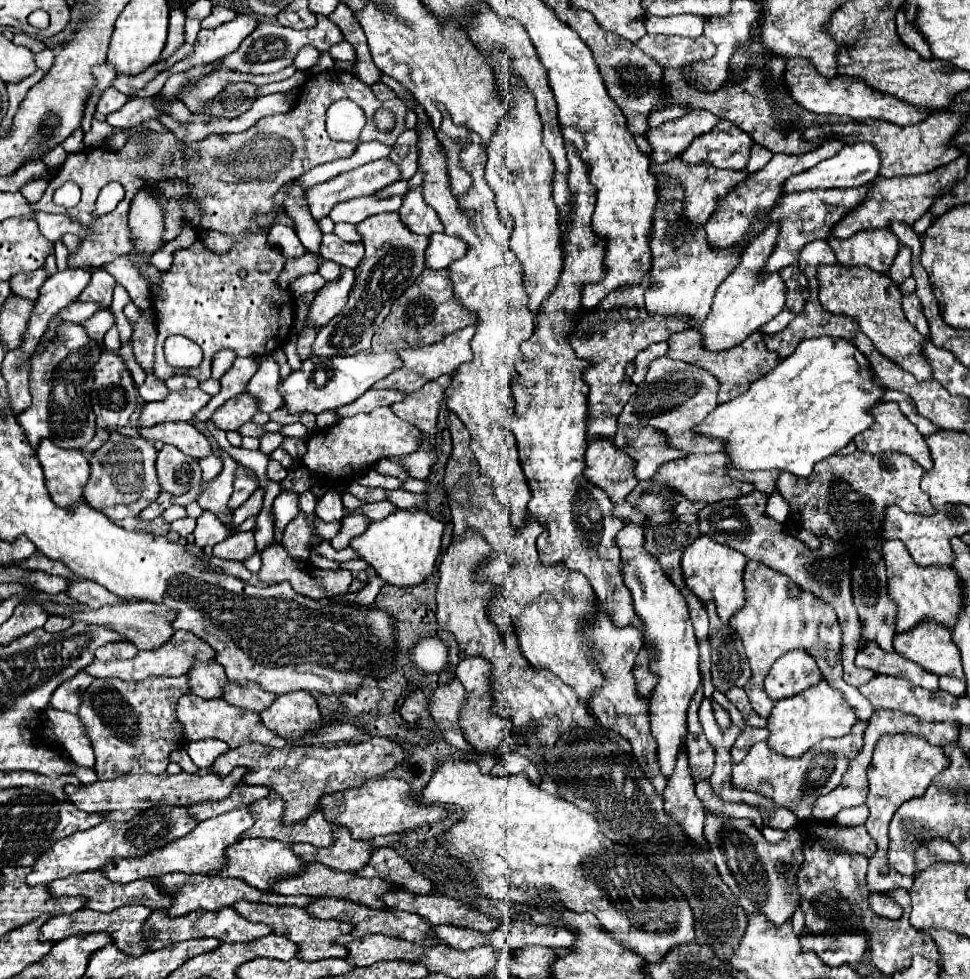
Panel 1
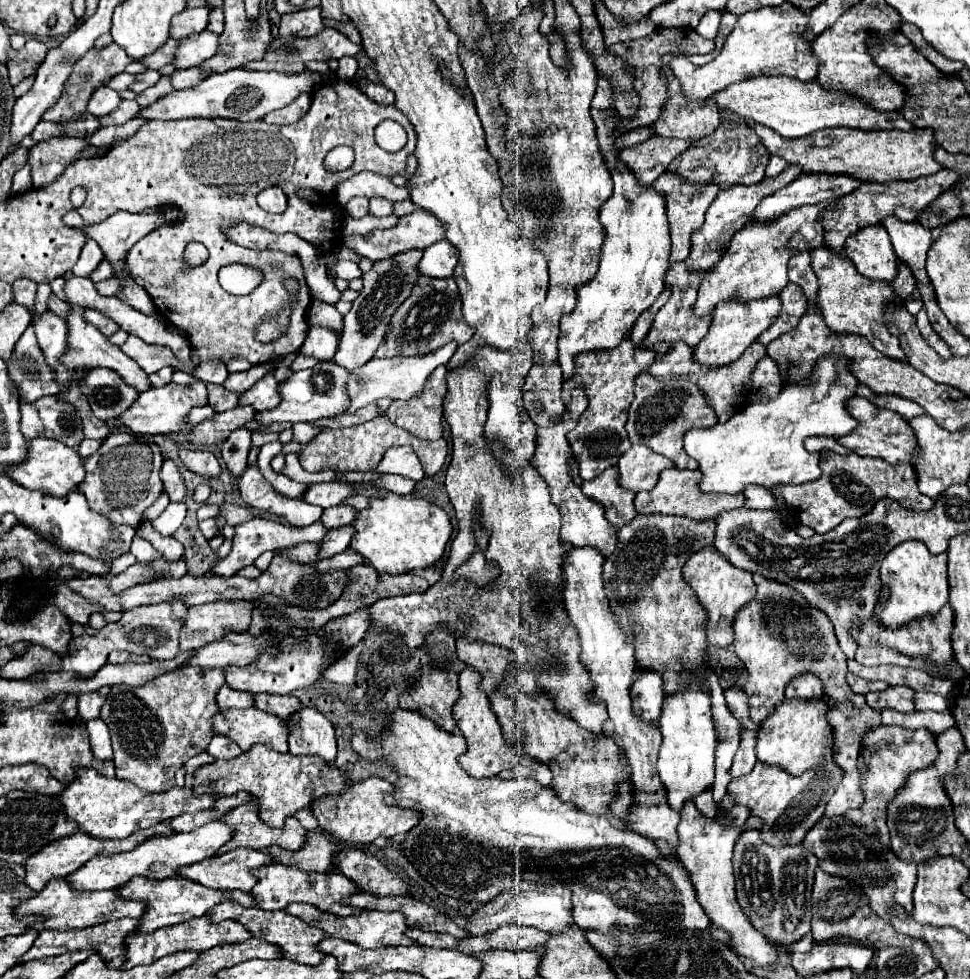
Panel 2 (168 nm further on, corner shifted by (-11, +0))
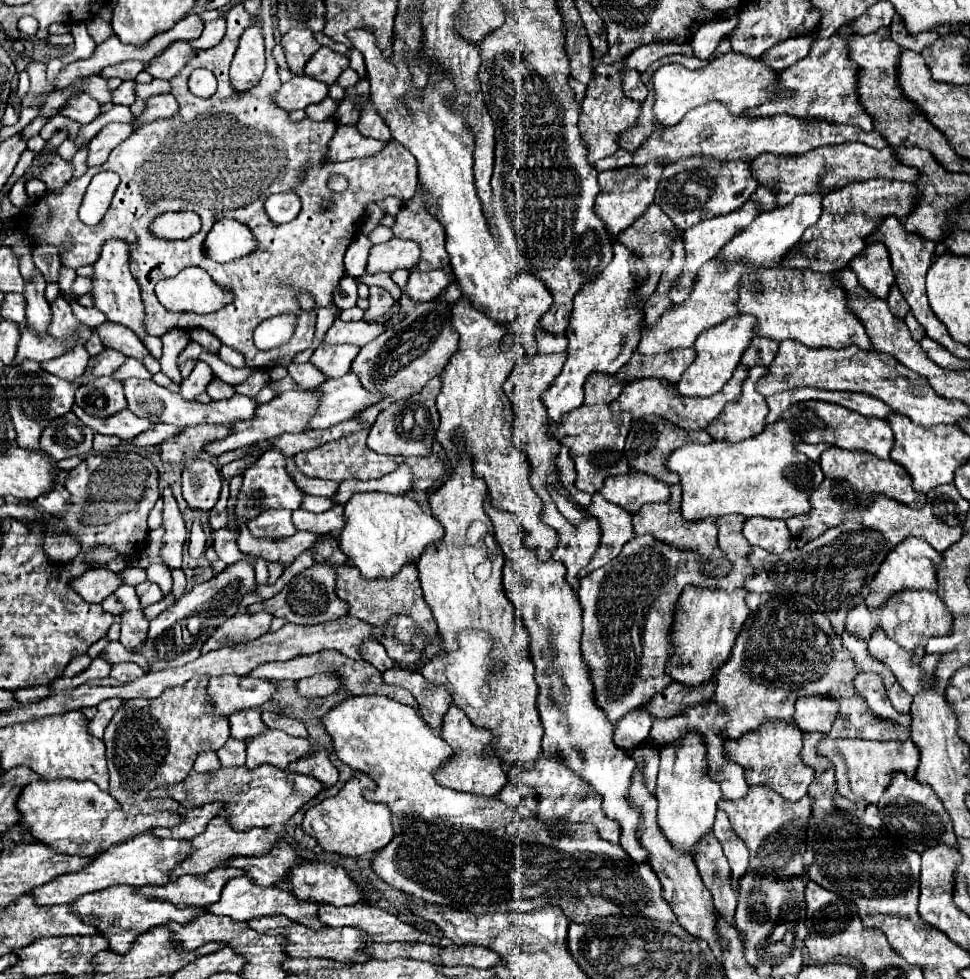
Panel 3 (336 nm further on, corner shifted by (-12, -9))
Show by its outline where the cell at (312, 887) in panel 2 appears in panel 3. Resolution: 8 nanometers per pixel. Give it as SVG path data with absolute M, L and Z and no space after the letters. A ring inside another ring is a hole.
M236 876L236 878L230 878L222 890L222 896L220 896L220 902L208 906L208 910L212 914L222 914L222 916L230 916L232 920L252 920L252 918L262 918L262 916L272 916L272 914L284 914L288 916L290 920L296 920L308 928L314 928L314 930L322 930L324 928L324 922L320 922L320 916L318 916L318 906L316 902L312 900L300 900L296 898L294 894L290 894L288 890L282 890L278 886L258 886L256 882L252 882L248 876Z

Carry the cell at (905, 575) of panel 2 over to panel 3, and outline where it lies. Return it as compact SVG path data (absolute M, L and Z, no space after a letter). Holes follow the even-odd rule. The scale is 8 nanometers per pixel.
M906 538L880 564L880 570L870 584L870 594L866 596L866 606L878 608L892 594L896 594L900 590L930 590L930 592L936 592L936 566L940 564L940 558L942 558L942 554L938 554L922 538Z

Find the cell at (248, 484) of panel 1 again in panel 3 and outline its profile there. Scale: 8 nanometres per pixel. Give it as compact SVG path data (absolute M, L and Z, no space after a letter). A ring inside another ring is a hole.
M264 510L248 522L248 528L254 536L292 536L296 526L292 524L292 510Z

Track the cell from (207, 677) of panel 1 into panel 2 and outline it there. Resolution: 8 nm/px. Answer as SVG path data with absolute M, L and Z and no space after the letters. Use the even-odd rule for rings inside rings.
M223 685L221 691L217 693L217 703L221 709L247 709L253 707L253 695L235 693L233 689L227 689L227 685Z

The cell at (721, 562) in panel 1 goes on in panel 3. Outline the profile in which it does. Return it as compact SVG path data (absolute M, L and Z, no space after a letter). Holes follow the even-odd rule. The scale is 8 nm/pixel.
M686 586L674 614L672 638L676 644L676 654L670 658L666 672L684 686L698 686L702 682L712 680L716 670L730 658L730 650L734 640L750 616L750 608L746 604L746 590L734 590L728 594L726 590L716 588L700 588Z

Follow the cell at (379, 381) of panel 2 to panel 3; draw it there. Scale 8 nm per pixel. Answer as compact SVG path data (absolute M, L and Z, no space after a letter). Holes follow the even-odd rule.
M352 372L326 380L318 392L320 406L310 420L310 428L330 428L334 424L346 422L386 398L386 394L360 386L360 378L356 378Z

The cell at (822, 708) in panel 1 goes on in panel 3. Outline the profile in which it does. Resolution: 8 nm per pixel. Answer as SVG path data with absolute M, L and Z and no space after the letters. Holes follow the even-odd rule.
M768 720L760 730L752 734L744 734L740 740L726 740L724 752L734 758L740 766L746 768L746 782L748 784L768 784L780 796L788 800L800 800L808 794L808 786L814 780L814 770L804 766L800 758L802 750L802 730L792 722L778 722Z

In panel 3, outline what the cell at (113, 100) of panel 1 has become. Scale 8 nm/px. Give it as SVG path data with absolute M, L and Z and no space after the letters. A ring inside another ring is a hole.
M80 94L64 110L60 110L60 114L68 116L80 124L88 124L100 116L100 104L94 98L90 98L88 94Z

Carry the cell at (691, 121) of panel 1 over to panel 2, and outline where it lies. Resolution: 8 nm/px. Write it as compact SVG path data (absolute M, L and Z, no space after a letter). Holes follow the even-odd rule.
M651 137L641 145L623 149L619 153L619 161L627 165L631 173L635 173L641 185L651 185L667 169L673 157L677 157L679 153L683 153L683 149L687 149L689 143L691 141L685 139Z

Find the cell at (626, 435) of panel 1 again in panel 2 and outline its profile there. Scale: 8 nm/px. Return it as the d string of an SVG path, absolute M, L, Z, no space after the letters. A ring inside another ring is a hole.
M633 445L619 459L619 485L629 491L649 491L655 487L659 473L673 467L667 457L651 453L645 445Z

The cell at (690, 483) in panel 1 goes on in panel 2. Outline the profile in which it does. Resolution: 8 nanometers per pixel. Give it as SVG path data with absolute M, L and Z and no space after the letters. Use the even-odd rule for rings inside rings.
M665 469L659 477L659 483L651 491L639 491L635 495L635 509L641 515L649 513L663 513L663 515L683 515L691 519L717 519L723 511L739 509L743 507L745 497L735 497L735 495L715 495L715 493L699 493L695 489L699 485L699 473L697 471L681 471L681 469Z

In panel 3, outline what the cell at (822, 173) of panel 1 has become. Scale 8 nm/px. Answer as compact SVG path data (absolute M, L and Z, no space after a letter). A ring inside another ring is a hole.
M808 194L808 196L800 196L794 198L788 206L778 206L774 210L762 212L752 226L748 226L746 230L742 230L740 234L736 234L718 254L720 258L746 258L750 264L760 264L760 266L776 266L776 262L800 240L800 236L804 234L804 230L812 224L818 222L820 218L820 198L824 198L824 194Z

